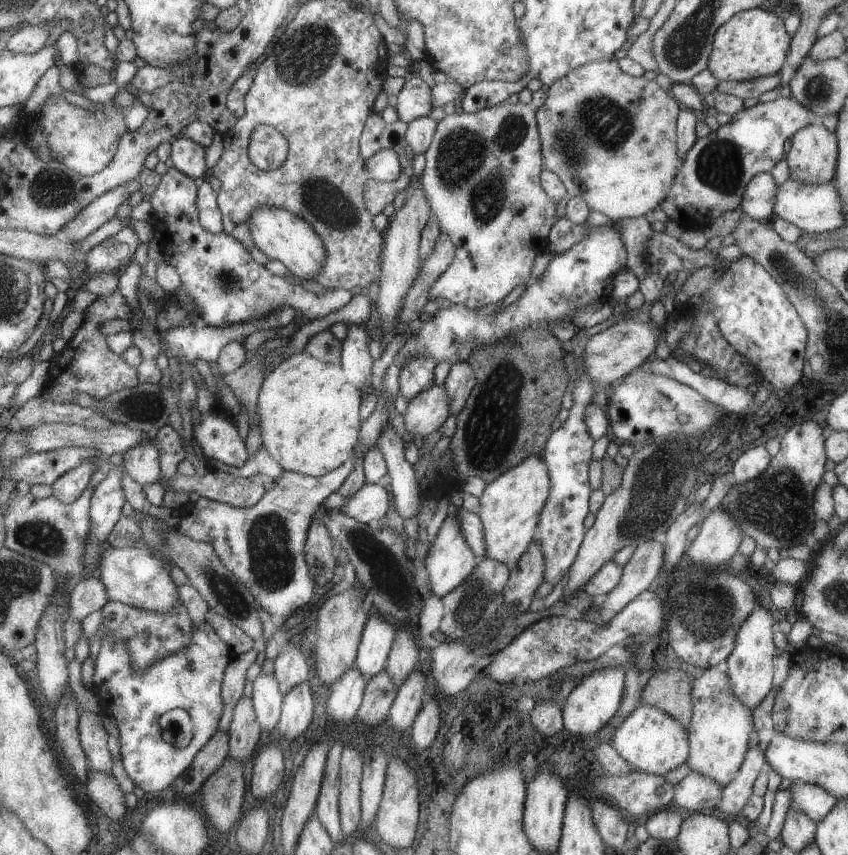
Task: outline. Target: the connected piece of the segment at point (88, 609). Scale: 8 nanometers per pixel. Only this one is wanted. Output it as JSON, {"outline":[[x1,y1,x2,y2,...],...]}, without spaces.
{"outline":[[97,577,80,580,69,589,69,612,73,618,82,620,85,616,100,610,107,604,107,592]]}

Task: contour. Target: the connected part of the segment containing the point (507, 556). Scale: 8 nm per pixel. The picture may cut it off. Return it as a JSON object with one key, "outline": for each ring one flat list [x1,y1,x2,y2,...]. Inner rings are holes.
{"outline":[[529,456,521,464,503,472,496,480,486,484,479,496,478,518,481,522,485,558,510,568,529,548,538,519,549,493,549,478,540,456]]}

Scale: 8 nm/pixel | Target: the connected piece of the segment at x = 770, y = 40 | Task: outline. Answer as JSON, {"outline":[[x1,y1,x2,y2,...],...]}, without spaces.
{"outline":[[764,5,737,12,715,32,709,72,717,81,741,82,777,74,785,62,791,38,785,31,783,17,767,12]]}

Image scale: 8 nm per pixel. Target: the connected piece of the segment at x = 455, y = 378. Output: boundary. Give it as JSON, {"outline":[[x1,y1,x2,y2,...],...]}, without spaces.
{"outline":[[455,362,450,365,443,390,449,398,449,414,457,416,463,410,473,386,475,386,475,378,473,370,467,362]]}

